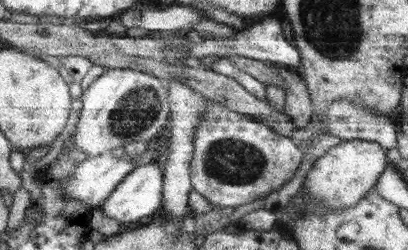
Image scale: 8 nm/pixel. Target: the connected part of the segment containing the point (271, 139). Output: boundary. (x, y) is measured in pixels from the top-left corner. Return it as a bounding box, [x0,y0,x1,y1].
[190,98,305,208]

